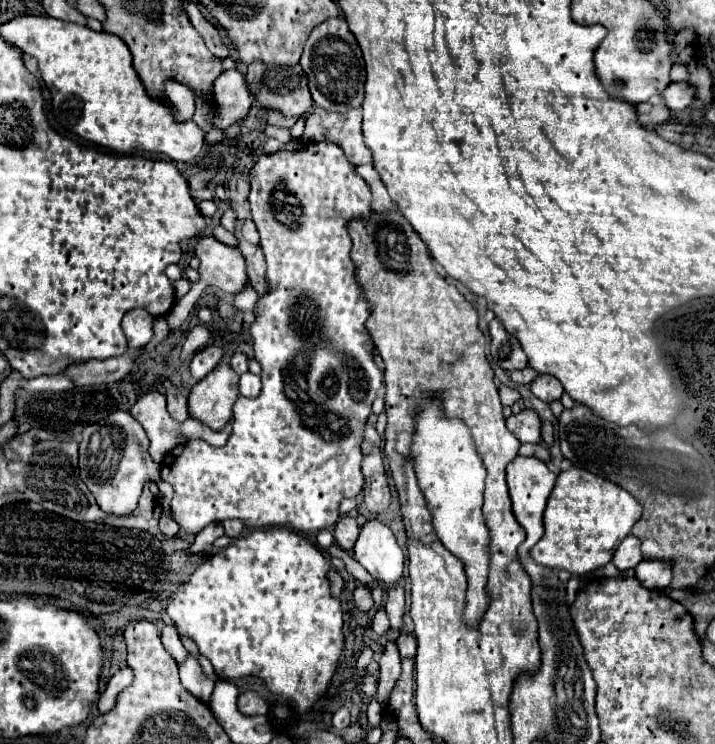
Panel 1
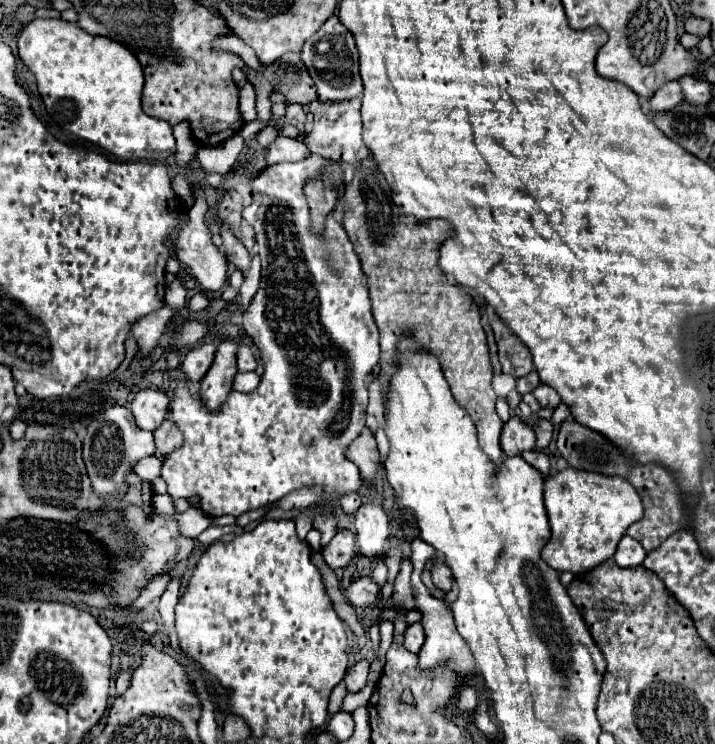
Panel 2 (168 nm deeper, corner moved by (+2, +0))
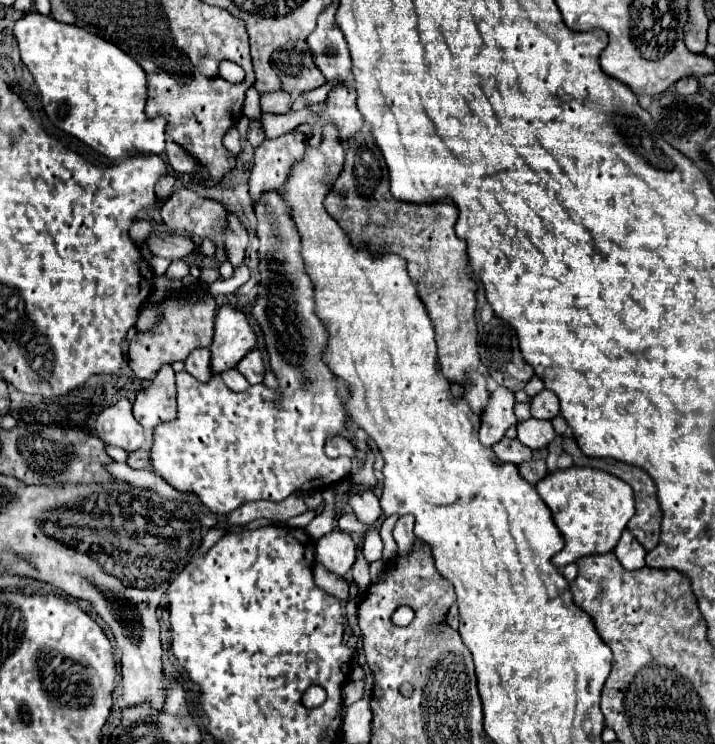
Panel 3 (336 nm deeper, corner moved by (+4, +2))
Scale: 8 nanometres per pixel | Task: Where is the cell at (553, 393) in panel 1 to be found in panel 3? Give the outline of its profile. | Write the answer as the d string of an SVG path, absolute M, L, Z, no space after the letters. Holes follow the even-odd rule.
M542 390L532 398L532 416L538 420L552 420L560 414L558 398L552 390Z

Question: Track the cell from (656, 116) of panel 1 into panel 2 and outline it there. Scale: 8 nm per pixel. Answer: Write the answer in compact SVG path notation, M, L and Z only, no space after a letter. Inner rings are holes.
M666 82L652 98L650 98L650 108L652 112L666 112L674 108L678 102L682 102L682 90L678 82Z

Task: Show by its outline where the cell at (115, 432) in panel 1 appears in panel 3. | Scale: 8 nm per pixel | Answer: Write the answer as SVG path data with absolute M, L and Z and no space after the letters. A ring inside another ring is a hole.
M126 398L108 406L98 416L96 434L102 442L114 444L126 452L134 452L144 446L142 426L132 416L132 404Z

